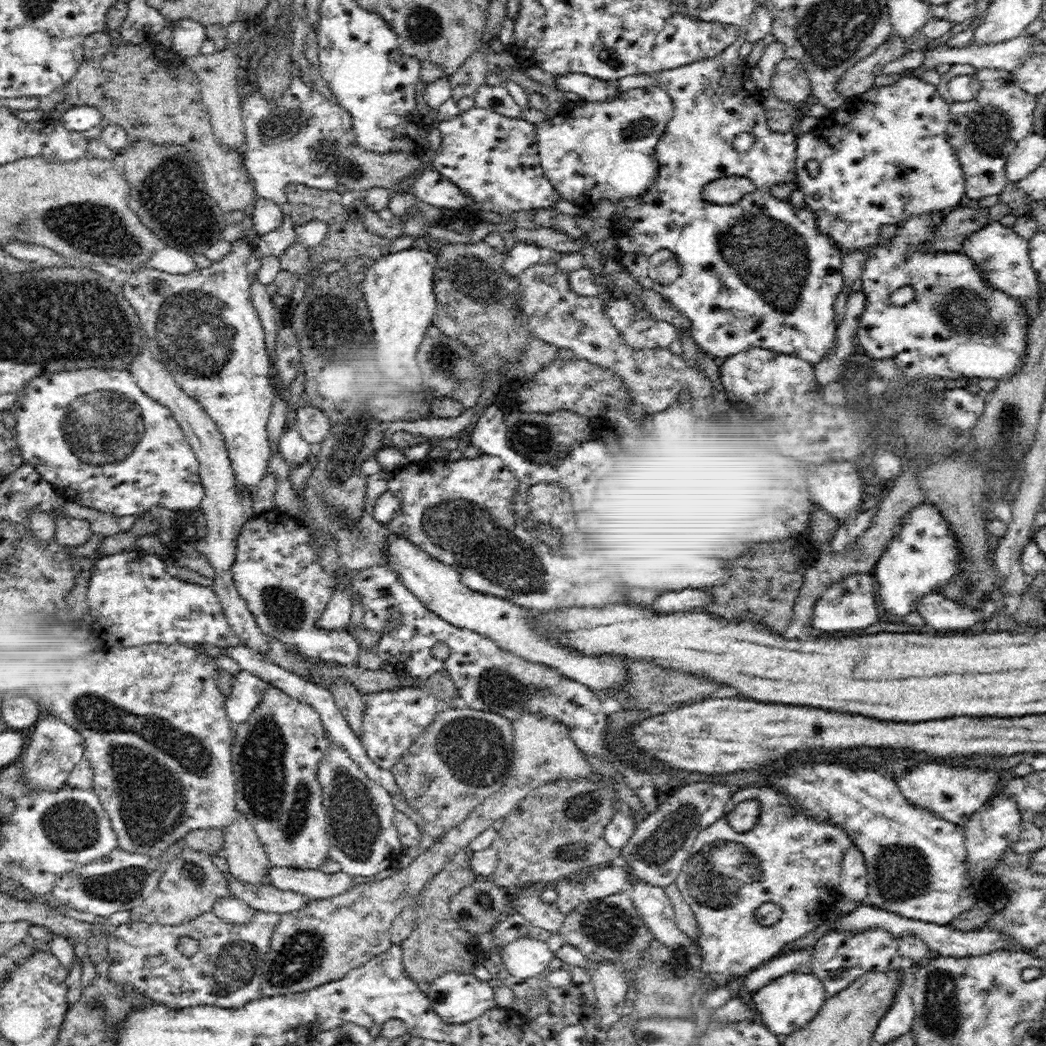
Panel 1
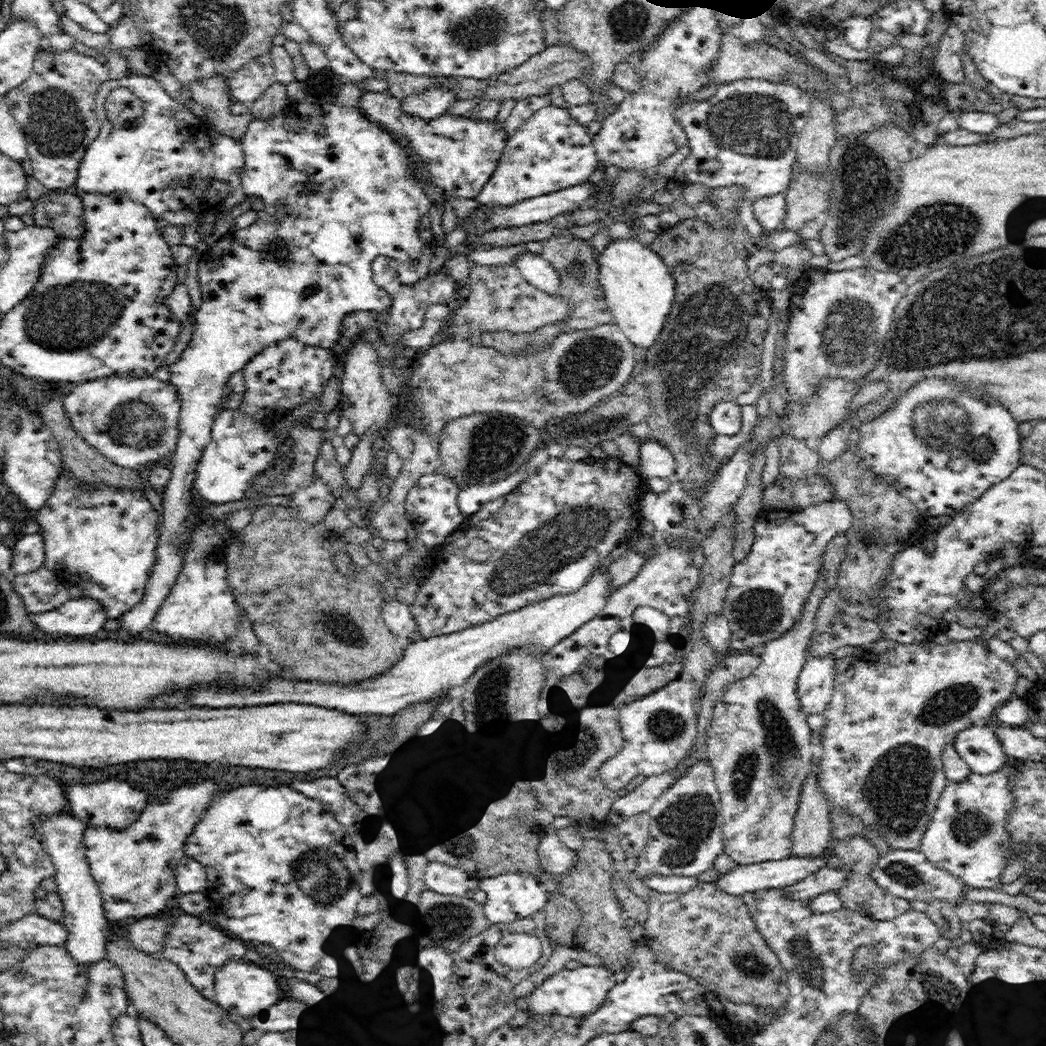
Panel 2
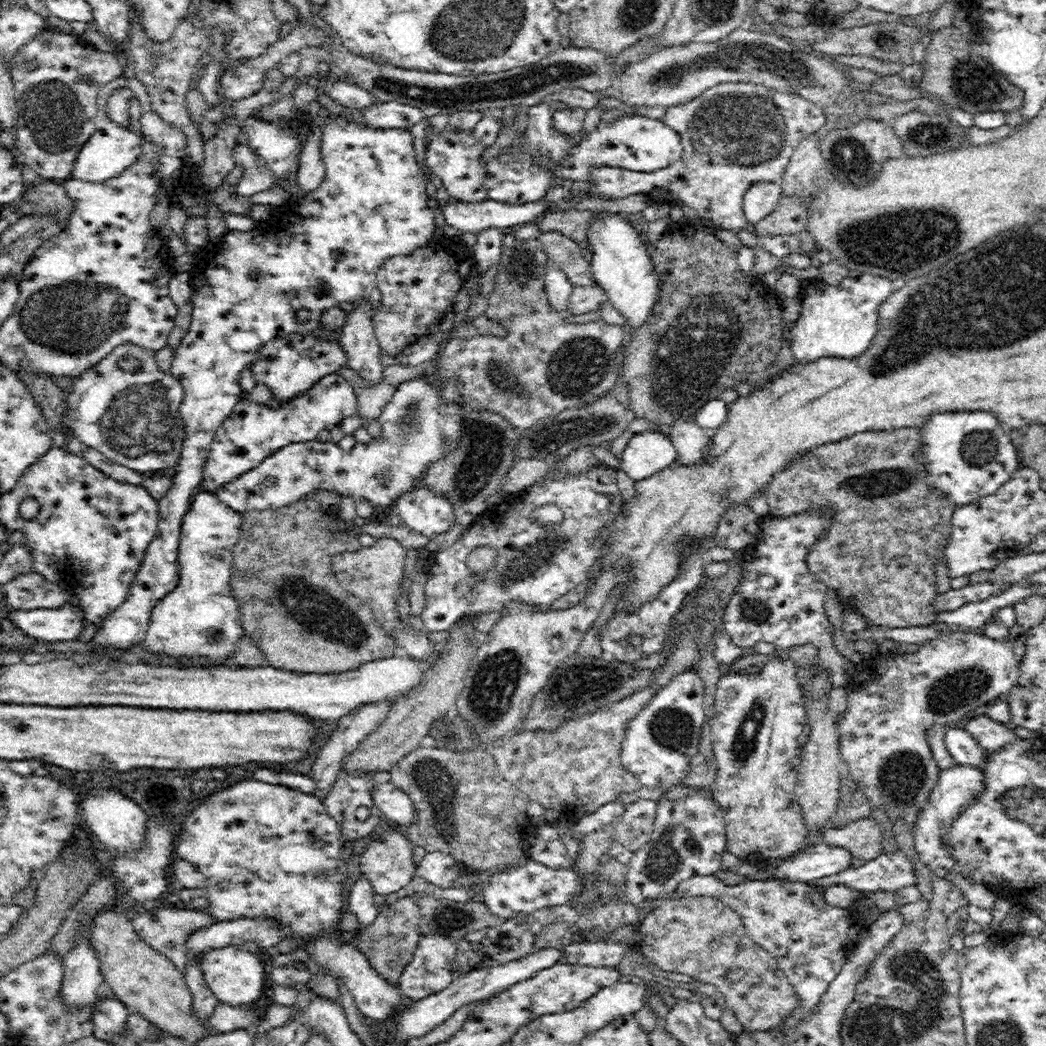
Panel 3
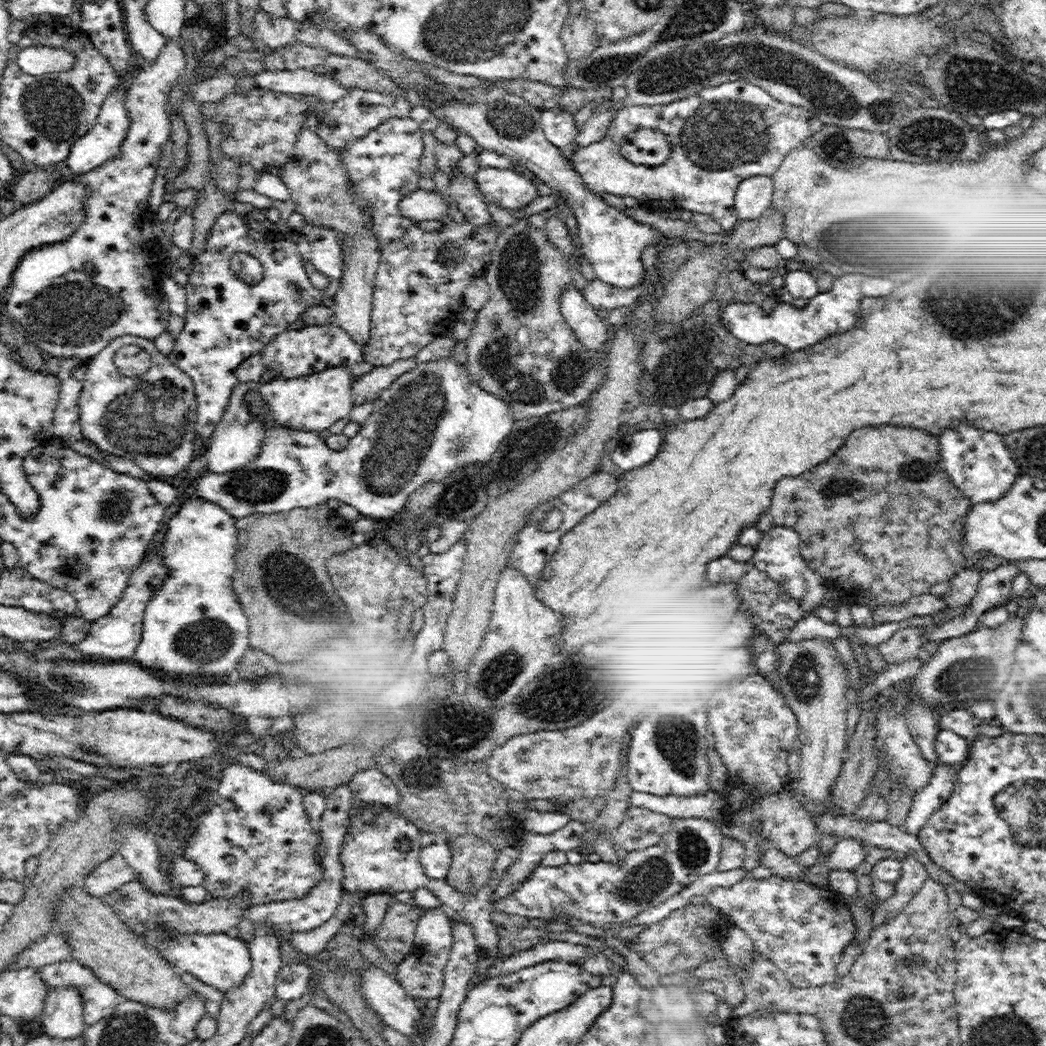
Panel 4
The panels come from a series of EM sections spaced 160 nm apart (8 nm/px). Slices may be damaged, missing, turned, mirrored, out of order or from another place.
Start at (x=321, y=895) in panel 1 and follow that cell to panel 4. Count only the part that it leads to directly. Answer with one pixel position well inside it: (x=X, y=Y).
(x=849, y=854)

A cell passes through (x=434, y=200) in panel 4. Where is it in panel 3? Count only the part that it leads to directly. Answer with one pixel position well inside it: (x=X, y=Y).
(x=462, y=216)

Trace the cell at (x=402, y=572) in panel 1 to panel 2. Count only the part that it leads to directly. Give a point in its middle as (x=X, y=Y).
(x=430, y=666)

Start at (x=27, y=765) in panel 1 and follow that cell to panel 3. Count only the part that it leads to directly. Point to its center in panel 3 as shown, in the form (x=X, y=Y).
(x=966, y=750)

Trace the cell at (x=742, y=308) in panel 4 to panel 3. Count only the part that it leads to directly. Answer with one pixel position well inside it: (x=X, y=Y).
(x=836, y=322)

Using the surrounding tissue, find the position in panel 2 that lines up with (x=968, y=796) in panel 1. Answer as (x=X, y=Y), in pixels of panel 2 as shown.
(x=77, y=796)

